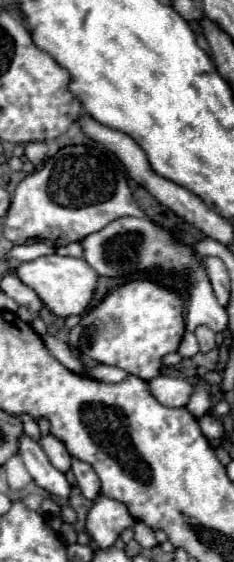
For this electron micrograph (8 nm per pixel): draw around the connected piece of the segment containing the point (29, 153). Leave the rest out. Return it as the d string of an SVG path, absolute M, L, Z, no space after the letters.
M28 143L26 147L26 157L28 157L28 161L32 161L34 165L40 165L42 161L44 161L44 157L46 157L46 143Z

